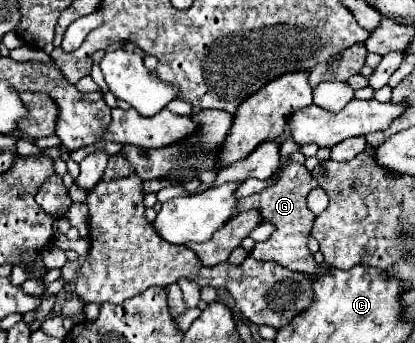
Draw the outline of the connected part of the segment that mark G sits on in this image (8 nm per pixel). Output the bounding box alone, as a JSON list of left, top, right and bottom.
[236,160,328,276]

